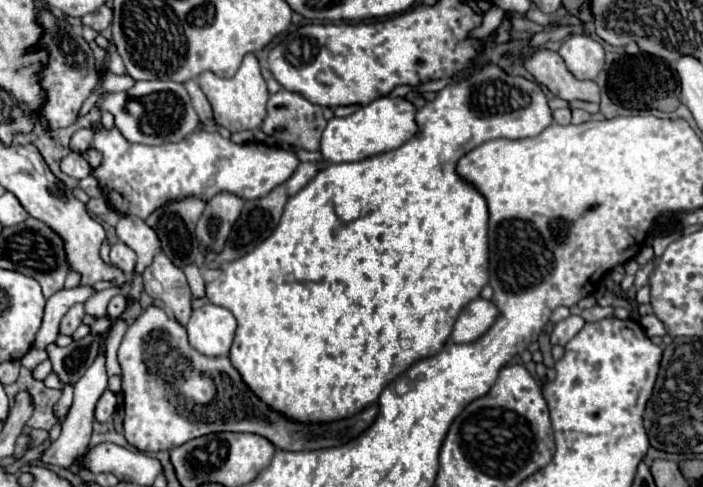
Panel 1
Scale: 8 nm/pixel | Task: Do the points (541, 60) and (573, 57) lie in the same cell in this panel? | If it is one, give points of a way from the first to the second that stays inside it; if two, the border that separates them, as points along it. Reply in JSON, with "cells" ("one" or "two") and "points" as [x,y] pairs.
{"cells":"two","points":[[558,52],[558,55],[562,57],[566,67],[575,78],[579,80],[595,80]]}

